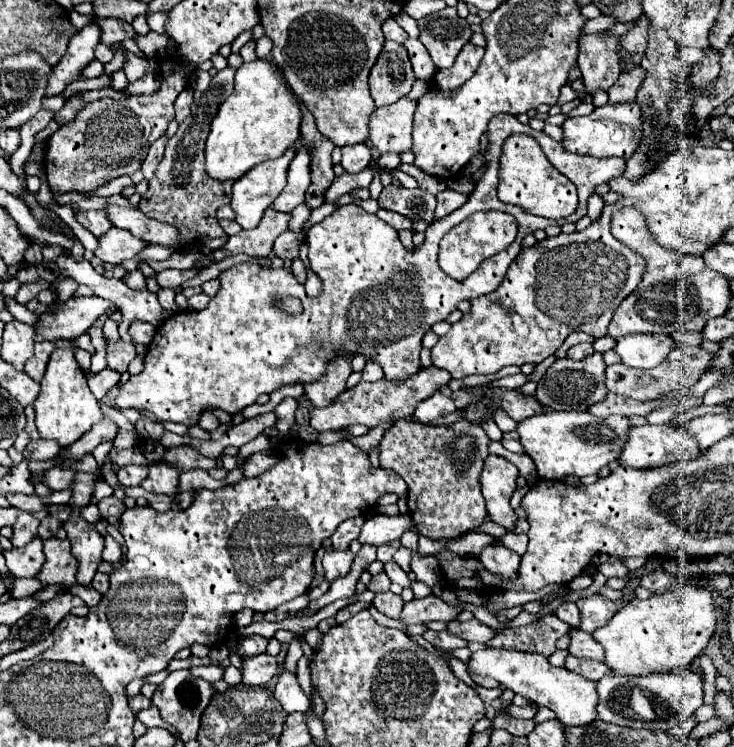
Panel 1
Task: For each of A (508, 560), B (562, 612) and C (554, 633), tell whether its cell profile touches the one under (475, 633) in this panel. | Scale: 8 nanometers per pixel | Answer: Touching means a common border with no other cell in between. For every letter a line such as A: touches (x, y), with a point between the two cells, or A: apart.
A: apart
B: apart
C: touches (494, 634)

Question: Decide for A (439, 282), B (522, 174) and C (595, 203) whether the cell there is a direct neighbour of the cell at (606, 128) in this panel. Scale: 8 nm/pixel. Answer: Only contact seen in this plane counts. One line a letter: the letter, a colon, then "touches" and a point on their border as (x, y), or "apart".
A: touches (590, 155)
B: apart
C: apart

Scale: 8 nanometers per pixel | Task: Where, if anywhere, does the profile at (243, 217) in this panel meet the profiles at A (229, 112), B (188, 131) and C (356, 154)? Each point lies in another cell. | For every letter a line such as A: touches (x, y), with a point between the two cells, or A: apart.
A: touches (262, 163)
B: touches (231, 193)
C: apart

